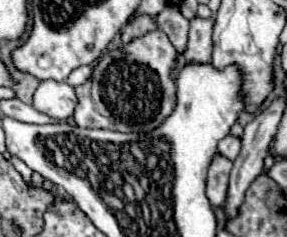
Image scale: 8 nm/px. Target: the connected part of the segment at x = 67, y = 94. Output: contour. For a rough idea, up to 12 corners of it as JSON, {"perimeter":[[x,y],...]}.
{"perimeter":[[39,81],[33,107],[57,121],[73,115],[77,97],[63,81]]}

